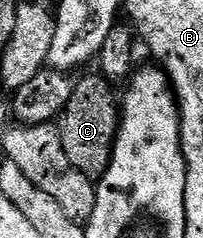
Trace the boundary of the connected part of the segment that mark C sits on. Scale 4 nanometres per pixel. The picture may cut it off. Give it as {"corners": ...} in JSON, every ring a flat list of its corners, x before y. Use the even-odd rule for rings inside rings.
{"corners":[[101,75,95,77,78,77,74,83,72,99,64,107,61,117,57,118,56,128,60,135,60,143,64,147,64,155,73,169,87,175,101,174,106,168,110,151,114,147,114,137,118,134,120,105,111,82]]}

